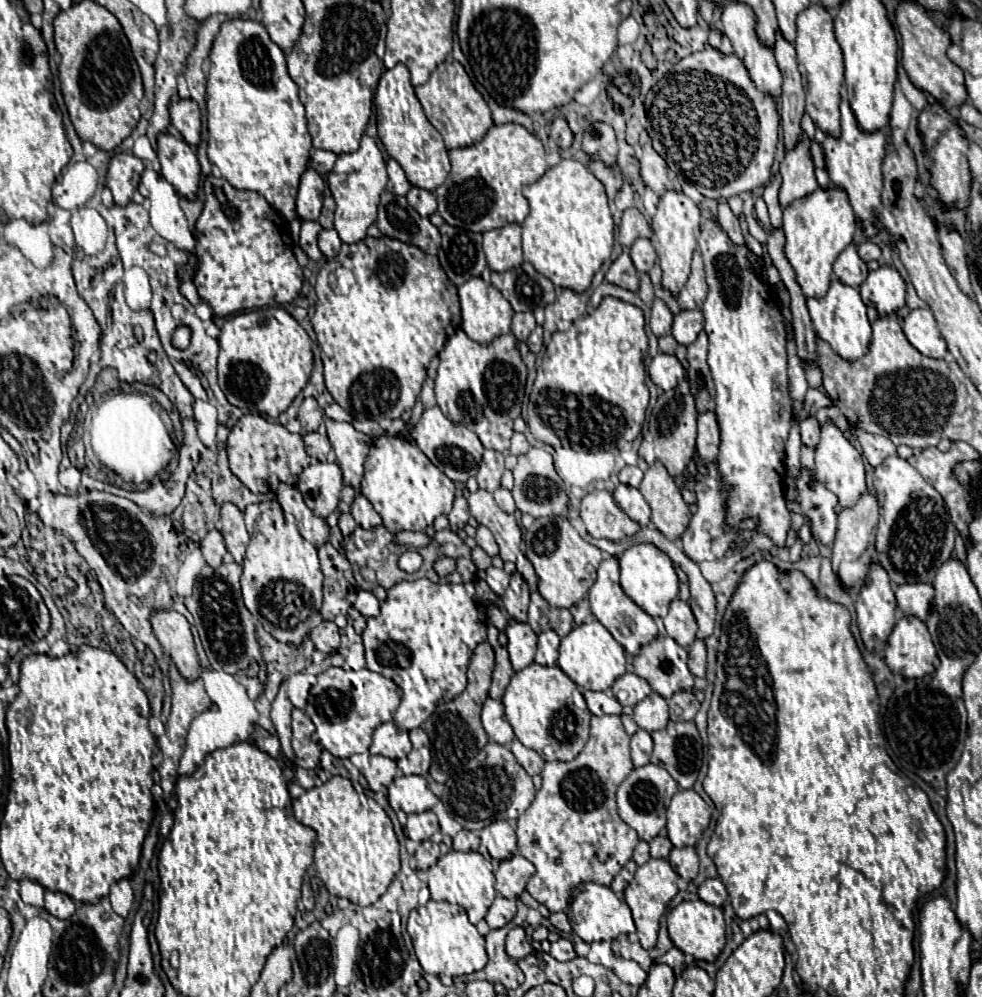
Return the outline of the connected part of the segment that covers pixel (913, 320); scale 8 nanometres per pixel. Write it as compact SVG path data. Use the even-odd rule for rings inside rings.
M913 309L905 321L903 321L903 331L909 339L909 343L927 357L933 359L943 359L947 353L945 339L941 339L941 333L937 329L937 321L931 313L931 309Z

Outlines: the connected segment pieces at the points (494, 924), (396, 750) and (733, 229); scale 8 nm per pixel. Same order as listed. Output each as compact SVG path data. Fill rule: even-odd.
M497 895L495 901L493 901L493 905L489 907L489 913L487 913L485 921L489 923L491 929L499 929L499 927L505 927L515 917L515 913L517 913L515 901Z
M383 723L375 729L369 751L371 755L383 755L383 757L397 761L411 751L409 733L397 729L393 723Z
M719 203L719 209L717 209L717 219L719 219L719 225L721 229L729 235L729 239L735 243L735 245L745 245L745 237L741 233L741 227L739 227L739 219L731 213L729 205L727 203Z

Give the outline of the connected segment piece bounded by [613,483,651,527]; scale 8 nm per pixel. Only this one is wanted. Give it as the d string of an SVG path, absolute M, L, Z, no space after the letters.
M619 483L619 485L615 487L615 491L613 491L613 497L615 497L617 505L619 505L631 519L635 519L641 527L649 525L651 509L649 509L647 501L643 499L643 495L639 493L639 489Z

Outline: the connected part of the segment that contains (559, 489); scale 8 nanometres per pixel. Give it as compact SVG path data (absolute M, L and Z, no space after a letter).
M531 447L527 453L523 453L519 457L517 467L513 469L513 477L515 477L515 485L511 489L511 495L521 513L529 513L535 519L539 519L549 515L561 515L569 509L569 495L567 495L565 483L557 475L553 467L553 457L547 451Z

